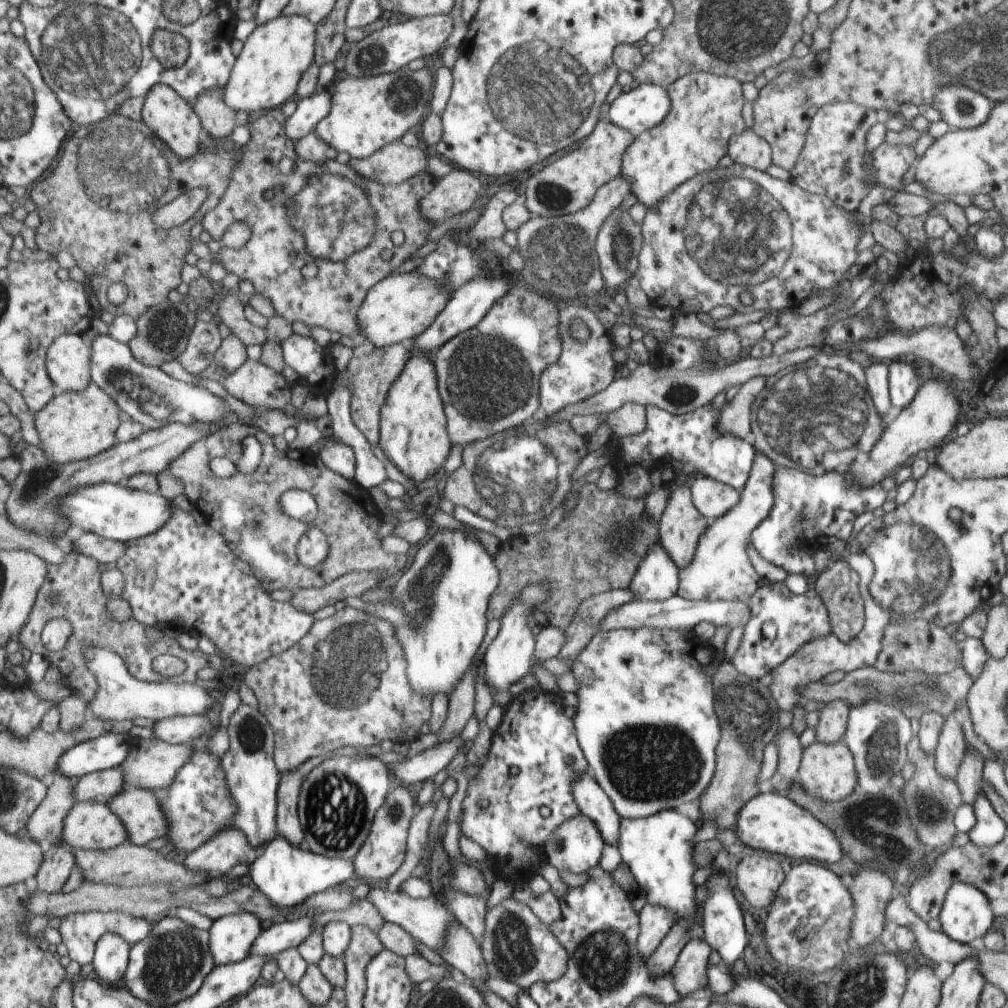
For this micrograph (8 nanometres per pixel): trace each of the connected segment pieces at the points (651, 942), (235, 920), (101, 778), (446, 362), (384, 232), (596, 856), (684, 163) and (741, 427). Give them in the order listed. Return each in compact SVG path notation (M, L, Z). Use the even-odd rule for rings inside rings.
M646 903L641 910L641 934L639 936L639 951L645 961L658 948L666 933L675 923L675 916L666 907Z
M250 911L218 919L211 928L211 947L218 966L246 960L255 940L265 931L265 922Z
M122 766L81 777L76 781L73 791L77 801L94 801L110 805L125 789L125 772Z
M520 282L517 286L513 286L504 296L501 296L490 307L486 316L472 328L457 334L454 338L448 340L441 347L434 350L432 360L438 376L438 384L442 400L444 400L446 408L446 416L449 417L449 435L456 445L465 445L468 443L476 443L479 440L492 437L496 432L506 432L509 429L515 430L516 426L520 426L524 420L528 420L536 410L538 410L538 393L540 393L541 376L551 365L557 362L563 351L563 338L561 332L563 329L561 318L558 318L558 308L552 302L550 296L544 296L540 292L536 292L534 288L527 287L526 284Z
M282 107L275 108L274 110L269 110L266 114L263 114L259 119L255 120L250 126L252 137L251 140L244 146L245 157L241 164L235 170L232 184L227 190L226 196L222 199L222 202L215 208L214 211L209 212L206 216L205 221L202 223L204 229L209 232L209 234L216 240L222 240L225 234L229 231L229 228L235 225L237 222L246 222L251 226L253 230L253 237L250 242L244 246L244 248L232 248L223 247L219 252L213 254L212 258L215 258L219 263L222 263L228 272L237 274L240 280L250 280L255 286L255 294L265 296L269 298L277 314L286 318L289 322L303 322L309 328L325 328L333 333L334 337L337 336L350 336L355 342L358 342L362 338L361 326L359 325L359 320L357 319L357 313L361 308L361 304L365 302L369 291L381 282L382 278L386 278L384 274L396 270L406 258L410 258L416 250L420 250L426 241L428 240L428 234L430 230L436 225L432 221L429 221L421 211L422 200L425 196L429 194L430 191L436 186L436 179L428 171L419 172L417 175L412 176L408 180L401 182L400 184L380 184L375 180L367 179L362 176L362 173L355 171L354 168L349 164L349 162L343 164L335 159L326 160L324 164L312 162L309 160L304 160L300 153L297 151L297 142L289 137L287 133L287 122L289 118L286 118L284 110ZM290 157L297 162L297 168L293 173L284 174L280 170L280 160L282 158ZM395 230L402 230L406 235L404 243L400 246L396 246L392 242L392 232ZM315 263L319 268L319 273L314 278L306 278L304 276L304 266L308 264Z
M580 811L553 832L543 848L544 860L560 872L587 872L599 864L604 845L596 824Z
M708 71L693 72L667 86L667 91L673 102L670 114L657 127L636 136L634 143L625 152L621 171L622 175L631 180L631 192L636 194L639 202L645 204L648 209L660 203L668 192L694 178L696 174L716 169L720 158L726 156L726 146L728 140L732 140L732 134L744 132L742 82L736 77L715 75Z
M766 377L751 378L743 384L733 400L726 404L719 414L717 431L746 438L751 431L751 406L762 392Z

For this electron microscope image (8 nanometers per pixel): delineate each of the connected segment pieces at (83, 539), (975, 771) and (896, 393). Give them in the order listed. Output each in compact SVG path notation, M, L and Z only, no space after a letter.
M85 531L78 540L75 540L74 544L74 550L86 556L94 557L104 564L117 562L127 553L127 543L107 539L92 531Z
M968 749L960 763L955 778L960 789L963 804L973 806L983 785L983 756L976 749Z
M899 359L888 362L889 395L896 412L912 402L914 395L921 387L920 378L914 365L901 362Z

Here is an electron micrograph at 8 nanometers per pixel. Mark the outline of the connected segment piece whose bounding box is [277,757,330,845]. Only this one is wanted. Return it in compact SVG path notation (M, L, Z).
M318 757L303 764L300 768L286 771L283 774L279 790L279 809L277 812L277 824L280 835L290 839L294 844L305 845L305 826L302 824L299 813L299 802L303 784L307 776L326 759L330 757Z

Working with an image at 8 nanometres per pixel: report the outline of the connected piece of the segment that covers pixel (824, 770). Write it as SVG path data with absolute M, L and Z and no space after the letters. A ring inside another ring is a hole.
M840 740L834 744L824 744L817 741L804 748L802 760L797 774L797 782L813 797L826 801L839 801L845 799L856 786L856 771L854 758L849 746Z

